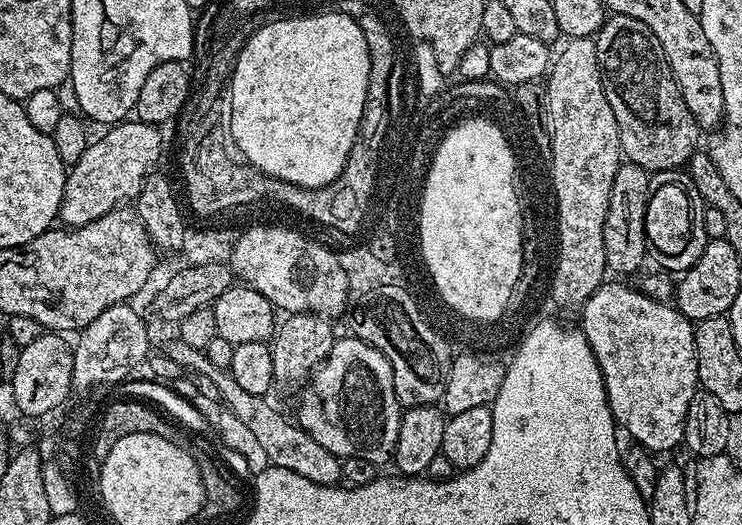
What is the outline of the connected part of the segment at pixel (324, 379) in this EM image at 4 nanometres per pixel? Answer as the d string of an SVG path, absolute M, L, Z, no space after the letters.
M351 334L345 336L345 340L337 339L333 343L330 354L312 373L303 389L305 392L300 400L300 409L294 416L300 427L310 434L310 438L326 446L330 454L337 458L366 458L380 466L383 465L383 460L393 459L400 429L402 409L394 394L394 374L390 370L390 362L386 362L386 358L381 352L374 350L374 346L357 340Z

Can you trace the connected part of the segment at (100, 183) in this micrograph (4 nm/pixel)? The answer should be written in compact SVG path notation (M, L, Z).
M132 118L127 122L121 122L115 126L109 127L107 129L108 132L105 136L100 136L91 141L88 145L88 149L86 150L86 154L82 154L82 158L78 158L78 162L76 164L71 165L68 168L68 177L66 178L66 190L62 194L62 206L60 207L60 215L58 217L59 223L61 225L70 227L70 228L81 228L82 226L86 226L90 222L94 222L98 218L102 218L106 214L110 214L114 211L115 208L127 205L129 202L135 201L136 197L139 196L140 191L142 190L142 186L148 180L148 177L153 175L156 163L160 160L160 132L161 129L154 124L141 124L139 120Z

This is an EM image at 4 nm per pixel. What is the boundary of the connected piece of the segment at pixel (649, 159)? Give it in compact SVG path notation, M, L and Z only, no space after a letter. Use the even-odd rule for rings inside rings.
M612 14L605 19L594 39L602 86L606 90L607 100L610 101L610 110L614 110L614 118L618 118L623 159L629 164L642 166L649 174L683 169L689 158L698 150L699 144L696 143L702 136L702 129L696 125L694 114L690 114L686 102L682 102L682 94L674 82L658 38L654 38L654 34L650 34L648 27L638 22L638 18Z

